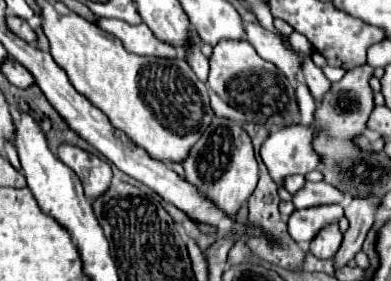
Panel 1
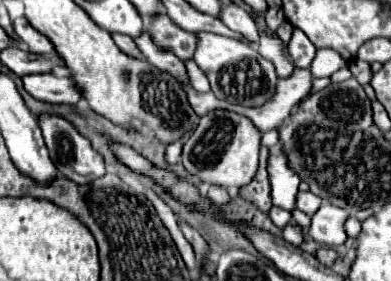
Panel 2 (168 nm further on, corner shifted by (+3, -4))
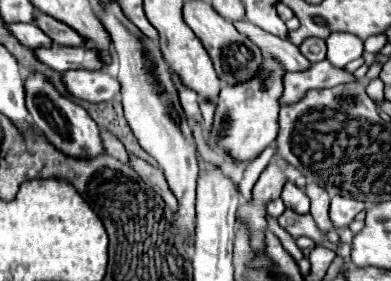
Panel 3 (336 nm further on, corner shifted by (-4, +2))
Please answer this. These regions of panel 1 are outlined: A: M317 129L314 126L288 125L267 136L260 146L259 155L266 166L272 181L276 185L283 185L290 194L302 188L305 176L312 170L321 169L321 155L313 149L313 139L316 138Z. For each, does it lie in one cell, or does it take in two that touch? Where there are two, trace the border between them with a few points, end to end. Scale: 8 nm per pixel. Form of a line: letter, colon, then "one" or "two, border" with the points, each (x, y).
A: two, border (304, 176), (301, 174), (285, 176), (282, 179), (283, 184)

